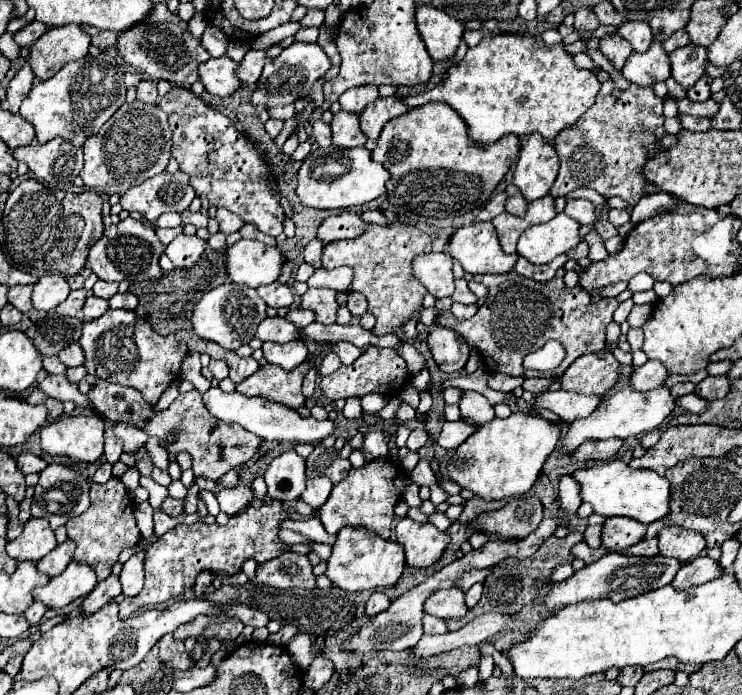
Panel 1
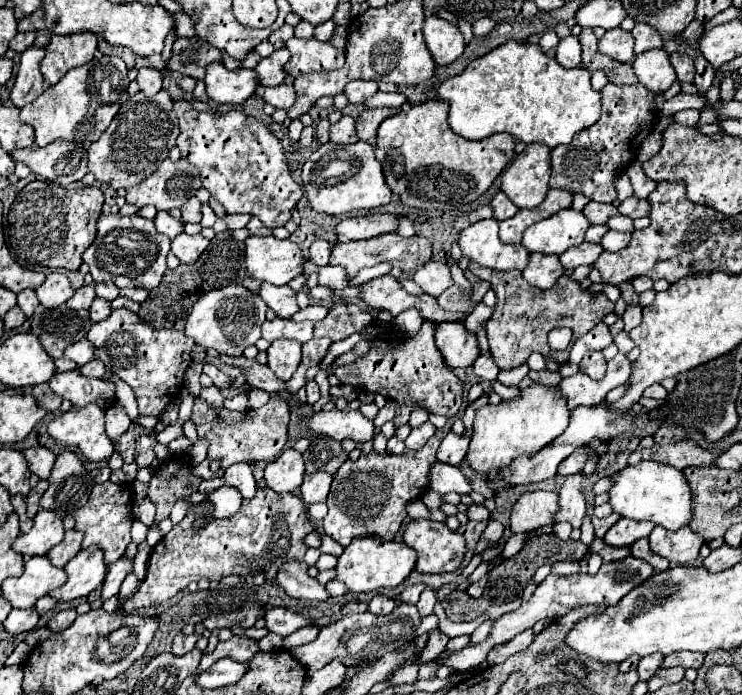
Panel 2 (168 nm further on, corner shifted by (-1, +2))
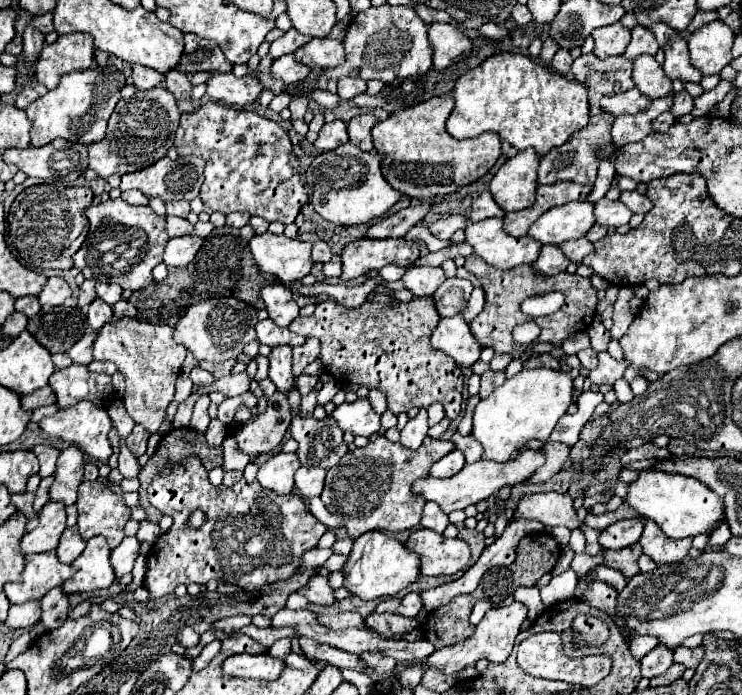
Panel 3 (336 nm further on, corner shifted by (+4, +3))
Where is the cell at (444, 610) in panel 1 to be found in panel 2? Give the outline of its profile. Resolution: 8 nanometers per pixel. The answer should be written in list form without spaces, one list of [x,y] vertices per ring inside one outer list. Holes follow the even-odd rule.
[[[425,589],[425,591],[421,593],[421,599],[419,599],[419,603],[417,603],[419,615],[421,615],[421,617],[425,617],[425,615],[431,615],[431,613],[433,613],[433,607],[435,607],[435,601],[437,601],[437,597],[435,597],[435,591],[433,591],[433,589]]]

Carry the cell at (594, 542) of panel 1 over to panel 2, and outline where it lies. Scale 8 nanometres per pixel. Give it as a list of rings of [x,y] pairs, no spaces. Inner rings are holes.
[[[611,513],[609,517],[605,517],[605,519],[599,519],[599,517],[593,517],[593,527],[595,527],[595,537],[599,537],[599,539],[603,539],[603,535],[609,531],[609,527],[613,525],[613,523],[617,523],[621,519],[621,515],[619,513]]]

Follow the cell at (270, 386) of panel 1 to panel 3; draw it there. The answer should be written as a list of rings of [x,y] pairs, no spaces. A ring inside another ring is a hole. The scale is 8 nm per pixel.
[[[308,338],[302,346],[294,348],[294,364],[292,364],[292,374],[300,376],[302,370],[306,368],[308,362],[312,362],[320,354],[320,340],[318,338]]]

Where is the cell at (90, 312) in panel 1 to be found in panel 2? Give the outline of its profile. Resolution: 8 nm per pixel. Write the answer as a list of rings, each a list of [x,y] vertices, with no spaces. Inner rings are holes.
[[[97,297],[97,299],[93,301],[89,313],[91,313],[91,321],[93,321],[93,323],[103,321],[103,319],[109,317],[109,313],[111,313],[111,303],[109,303],[107,299],[99,299],[99,297]]]

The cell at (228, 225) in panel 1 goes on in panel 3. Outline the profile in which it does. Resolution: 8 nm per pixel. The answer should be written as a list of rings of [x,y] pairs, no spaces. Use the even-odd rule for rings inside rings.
[[[232,212],[232,214],[226,216],[226,224],[230,228],[242,228],[244,224],[248,224],[248,220],[250,220],[250,216],[242,214],[242,212]]]

